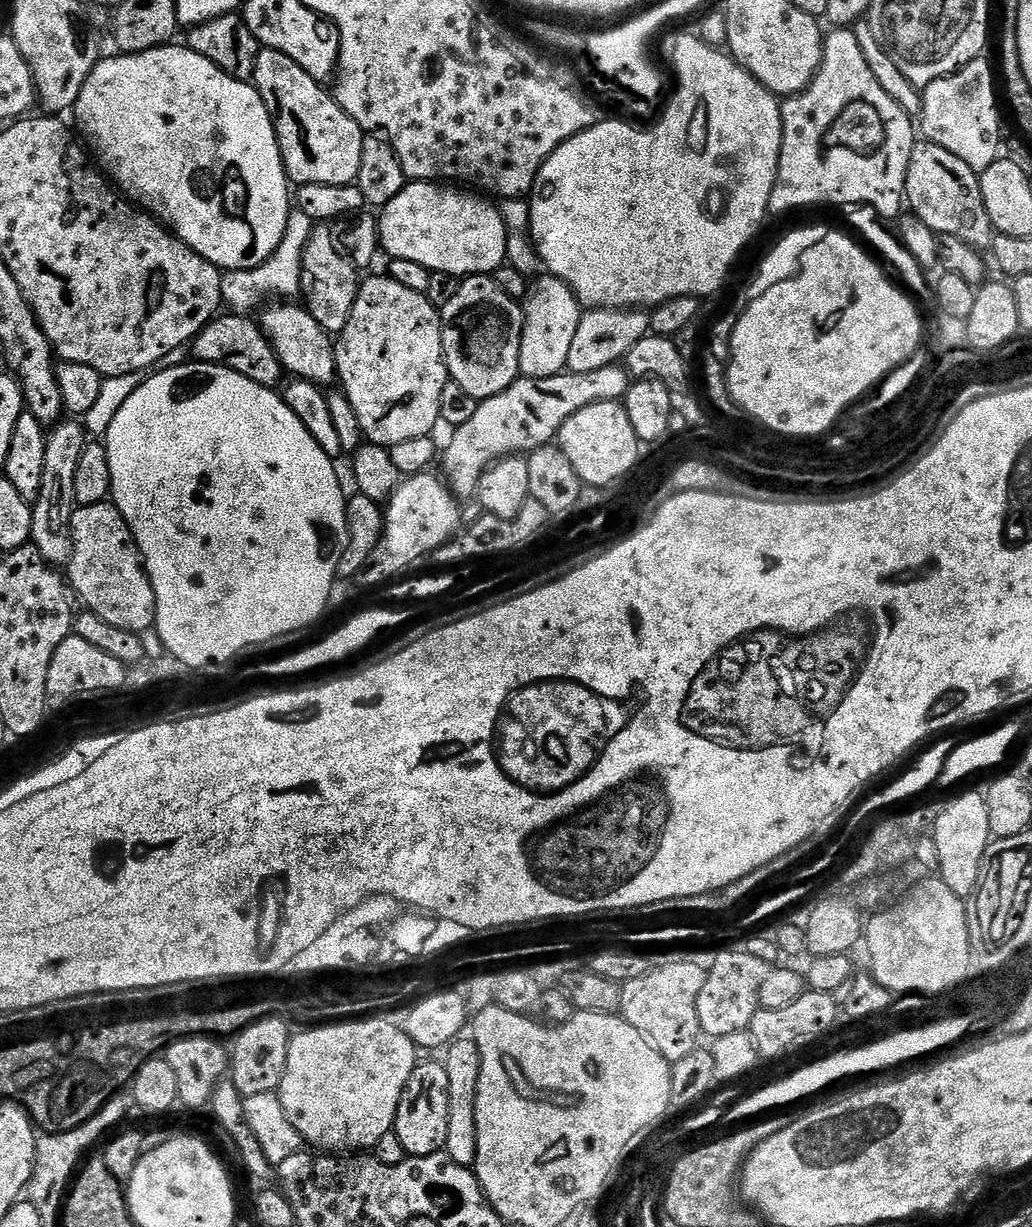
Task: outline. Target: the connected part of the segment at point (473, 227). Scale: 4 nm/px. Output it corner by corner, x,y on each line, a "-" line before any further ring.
408,182
393,200
384,205
379,213
378,223
381,249
385,253
388,251
387,255
391,259
418,262
418,266
428,269
431,273
444,272
453,278
463,278
487,276
495,273
496,269
505,267
508,237
506,226
502,222
499,207
483,195
473,194
456,186
441,187
436,182

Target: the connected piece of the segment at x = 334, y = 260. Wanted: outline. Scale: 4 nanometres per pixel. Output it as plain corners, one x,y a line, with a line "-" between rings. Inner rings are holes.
313,227
310,238
306,242
306,250
302,254
302,293
303,307
329,334
338,334
346,326
350,314
354,310
356,295
360,293
361,273
338,250
334,250
334,242
330,242
330,227

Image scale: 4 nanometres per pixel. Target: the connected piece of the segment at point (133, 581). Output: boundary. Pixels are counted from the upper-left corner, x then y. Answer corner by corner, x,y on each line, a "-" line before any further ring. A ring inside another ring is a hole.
115,503
81,504
72,513
72,556
66,565
66,580
75,599
80,599
87,611
98,614
102,622
110,622
110,626
118,626
118,630
138,633
155,625
154,590
148,581
148,573
144,570
144,562
140,558
136,540

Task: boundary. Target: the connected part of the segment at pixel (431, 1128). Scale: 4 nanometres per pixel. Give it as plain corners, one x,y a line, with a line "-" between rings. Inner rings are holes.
417,1063
414,1074
410,1074
410,1082
406,1082
406,1090
398,1102
394,1131
409,1157
444,1152
446,1134
450,1131
450,1078
446,1078
443,1063

